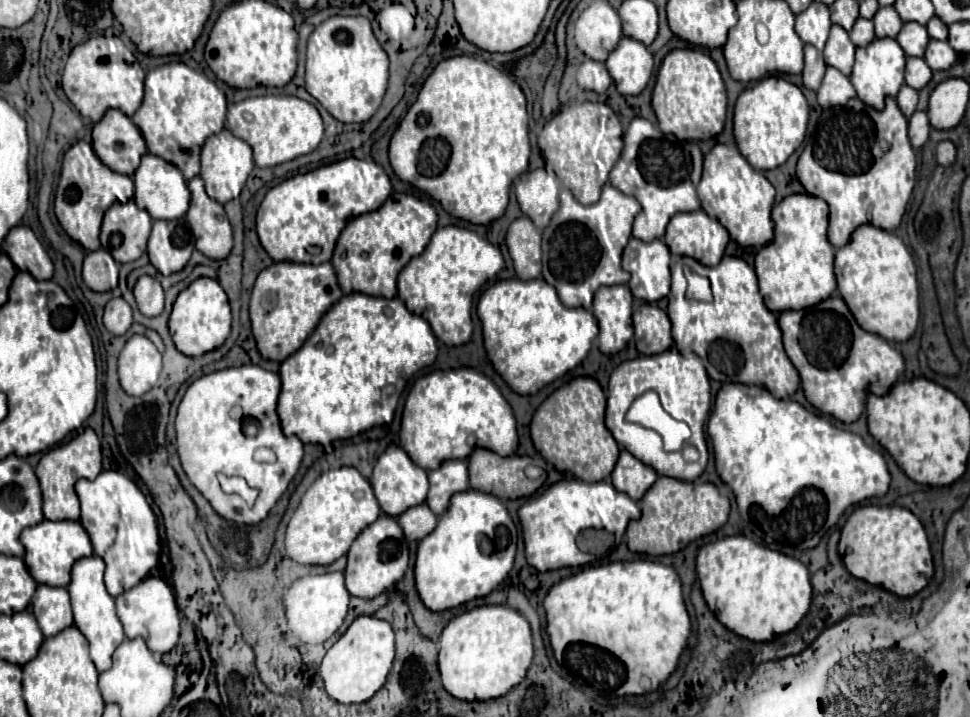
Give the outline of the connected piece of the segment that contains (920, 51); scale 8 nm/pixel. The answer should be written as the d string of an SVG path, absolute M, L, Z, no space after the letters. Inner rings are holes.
M906 22L902 26L902 30L896 36L898 44L902 46L902 50L906 52L906 56L924 56L924 50L930 42L930 36L926 32L926 28L918 22Z

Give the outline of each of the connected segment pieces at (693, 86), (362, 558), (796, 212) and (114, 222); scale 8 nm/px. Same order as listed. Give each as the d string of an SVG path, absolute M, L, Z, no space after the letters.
M690 48L668 52L658 70L652 108L666 134L674 134L682 140L708 140L718 136L726 118L726 88L714 60L704 52Z
M382 514L376 522L364 528L348 550L348 566L346 566L346 588L352 596L358 598L376 598L398 582L408 566L408 544L398 526L396 518Z
M790 194L782 202L772 208L774 222L774 240L762 246L754 256L754 270L758 276L760 294L764 296L766 308L778 316L784 310L802 310L806 306L814 306L822 302L822 298L830 298L836 290L834 282L834 248L826 240L828 230L828 206L822 198L810 194Z
M134 202L112 204L102 220L100 244L116 262L134 262L146 252L152 218Z

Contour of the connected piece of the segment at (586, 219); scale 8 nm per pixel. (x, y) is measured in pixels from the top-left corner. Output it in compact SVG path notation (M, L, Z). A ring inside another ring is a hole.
M612 184L602 188L596 204L580 204L570 190L560 190L560 208L542 232L542 276L558 290L564 306L592 308L592 296L600 286L626 284L630 274L622 270L620 256L632 234L632 222L642 210L638 200L622 194Z

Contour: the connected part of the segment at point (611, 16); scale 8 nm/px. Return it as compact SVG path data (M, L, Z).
M608 2L590 4L576 20L576 46L598 62L604 62L622 38L622 22Z

